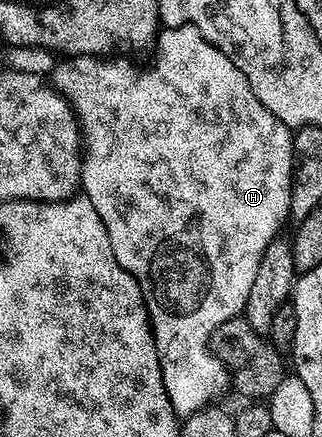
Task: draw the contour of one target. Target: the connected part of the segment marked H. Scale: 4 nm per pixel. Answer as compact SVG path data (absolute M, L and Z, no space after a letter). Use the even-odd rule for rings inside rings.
M182 25L181 27L173 27L172 29L160 28L154 42L155 58L152 59L151 65L147 65L142 69L139 65L127 61L126 56L112 55L105 57L90 57L89 55L81 55L73 57L64 56L62 60L56 64L52 70L49 81L54 89L59 92L75 111L75 118L79 121L79 131L81 134L81 148L83 150L83 180L81 182L82 192L91 200L93 207L97 207L97 215L101 215L101 223L105 223L105 231L109 231L109 243L113 243L113 255L117 255L117 263L121 263L121 267L125 267L125 271L129 271L129 275L133 275L133 279L137 279L137 283L143 292L143 298L147 304L147 314L151 320L151 334L155 336L155 346L157 347L157 355L159 356L159 366L161 367L161 375L163 376L163 386L169 395L169 403L173 407L176 417L180 419L187 418L195 412L199 412L207 406L214 406L219 401L218 397L223 397L232 388L231 375L221 363L221 359L213 352L211 348L211 337L217 331L217 327L221 327L221 323L225 323L229 319L240 316L246 307L246 299L249 298L249 291L252 288L253 279L256 278L257 267L261 267L261 259L265 255L265 247L269 247L269 243L274 237L280 236L283 224L288 224L289 214L291 212L291 182L293 180L293 166L295 160L295 146L293 144L292 130L288 129L285 123L281 123L281 119L277 119L277 115L273 115L273 111L269 111L269 107L265 107L265 103L261 103L261 99L257 99L257 95L253 95L253 87L249 87L249 79L245 79L245 75L239 70L232 61L226 57L221 51L217 51L217 47L213 47L213 43L209 43L202 35L201 31L197 31L197 27L192 25Z

